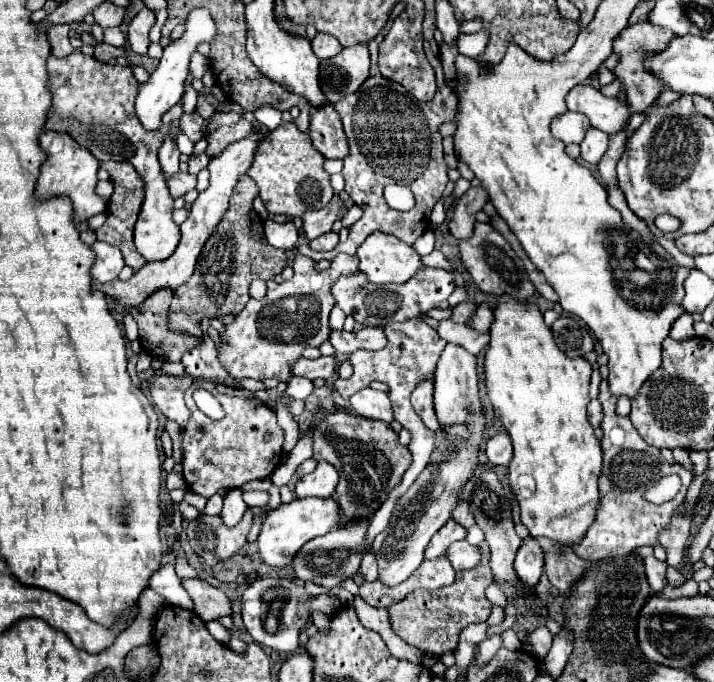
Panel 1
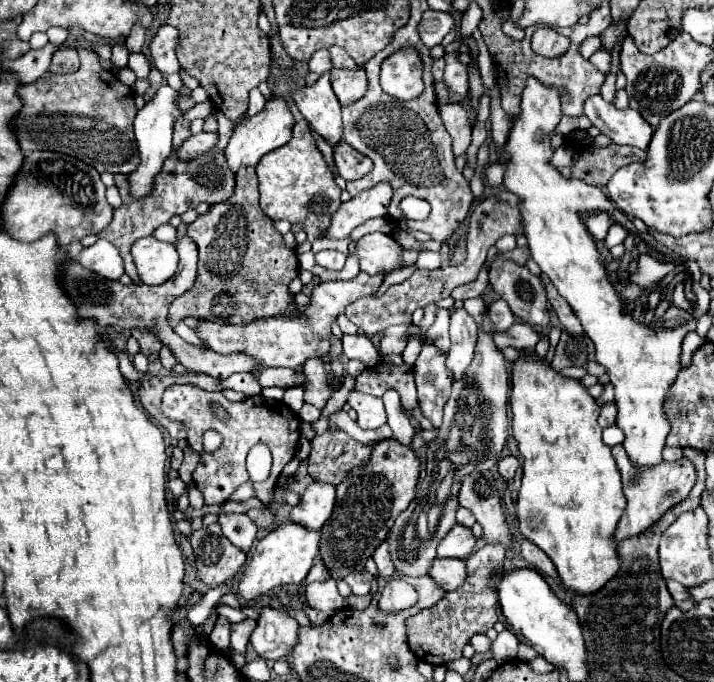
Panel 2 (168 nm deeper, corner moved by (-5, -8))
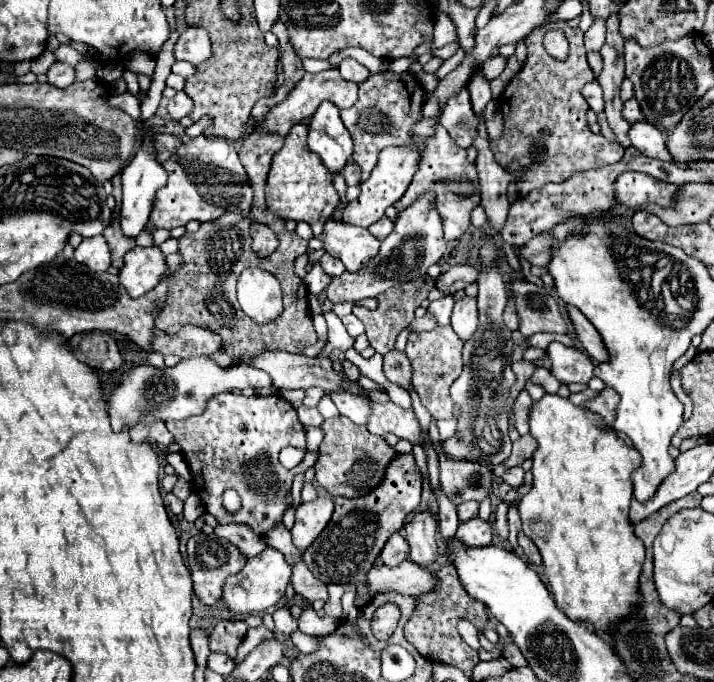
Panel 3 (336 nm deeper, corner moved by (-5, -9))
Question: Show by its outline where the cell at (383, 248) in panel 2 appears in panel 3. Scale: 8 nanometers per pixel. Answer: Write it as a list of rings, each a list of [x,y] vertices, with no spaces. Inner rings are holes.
[[[335,220],[325,222],[323,234],[319,238],[325,244],[325,252],[339,258],[349,272],[359,272],[361,268],[365,268],[371,256],[379,252],[381,244],[367,230]]]

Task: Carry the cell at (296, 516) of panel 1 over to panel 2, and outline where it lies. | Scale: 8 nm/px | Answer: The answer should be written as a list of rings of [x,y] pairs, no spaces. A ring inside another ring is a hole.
[[[281,523],[263,539],[257,541],[255,551],[251,553],[251,561],[247,563],[247,567],[239,577],[237,595],[245,603],[251,603],[259,595],[267,595],[275,587],[289,585],[289,583],[299,585],[307,577],[313,565],[313,559],[317,555],[319,555],[319,531],[307,531],[305,527],[293,525],[293,523]]]

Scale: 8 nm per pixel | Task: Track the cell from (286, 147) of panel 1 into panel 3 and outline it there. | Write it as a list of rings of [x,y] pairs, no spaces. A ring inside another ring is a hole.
[[[295,124],[283,148],[273,156],[265,184],[265,198],[267,198],[267,208],[273,214],[277,214],[279,218],[293,218],[311,224],[315,236],[323,232],[323,224],[331,218],[333,210],[341,202],[337,190],[333,188],[331,172],[327,172],[327,168],[323,168],[323,160],[319,160],[319,156],[315,156],[315,152],[307,148],[305,124]]]

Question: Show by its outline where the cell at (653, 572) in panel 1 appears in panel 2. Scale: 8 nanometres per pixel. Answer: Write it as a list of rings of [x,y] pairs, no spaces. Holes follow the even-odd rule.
[[[667,581],[667,587],[669,587],[669,593],[675,601],[685,601],[685,599],[691,599],[691,593],[687,591],[687,587],[683,587],[681,583],[675,583],[675,581]]]

